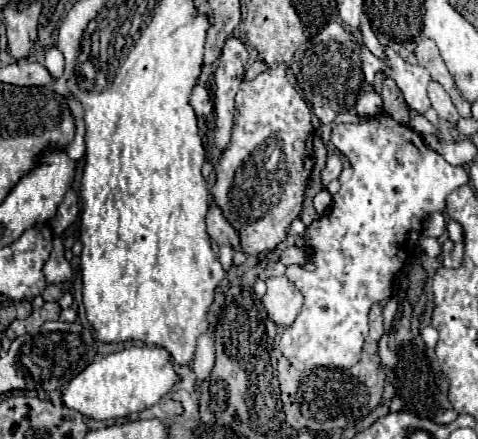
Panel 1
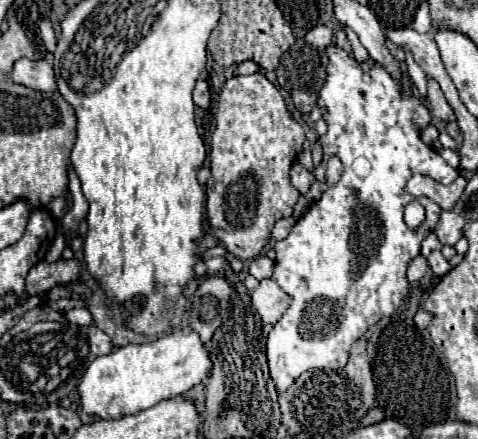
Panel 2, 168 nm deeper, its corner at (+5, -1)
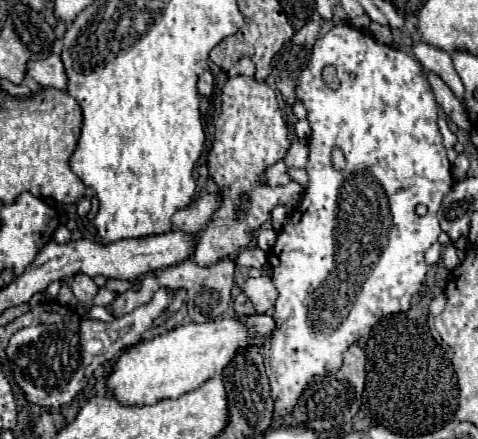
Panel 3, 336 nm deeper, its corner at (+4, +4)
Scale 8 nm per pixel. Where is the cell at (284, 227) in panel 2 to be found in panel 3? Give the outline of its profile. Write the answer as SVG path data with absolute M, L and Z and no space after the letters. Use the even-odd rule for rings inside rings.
M277 206L277 208L271 212L271 224L273 224L273 230L279 232L287 222L289 222L289 210L287 210L285 206Z

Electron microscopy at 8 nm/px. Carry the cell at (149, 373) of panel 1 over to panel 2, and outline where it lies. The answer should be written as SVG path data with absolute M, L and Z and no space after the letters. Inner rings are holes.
M174 331L158 337L152 343L118 347L108 355L96 357L86 369L78 393L84 413L98 415L102 419L118 419L124 415L136 415L154 407L164 399L174 399L202 383L212 371L210 355L196 331Z

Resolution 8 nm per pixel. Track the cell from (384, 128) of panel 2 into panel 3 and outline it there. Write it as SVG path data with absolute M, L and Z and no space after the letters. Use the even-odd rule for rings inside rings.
M335 26L333 30L329 30L327 34L323 34L315 46L313 46L313 56L309 62L309 68L301 72L299 76L299 86L297 86L297 98L305 104L307 108L307 120L311 124L311 138L309 138L309 162L305 166L307 174L309 174L309 186L307 186L307 194L303 196L301 204L295 208L295 212L291 214L291 220L287 222L287 226L281 228L277 244L269 250L269 264L271 264L271 276L273 282L279 290L279 298L273 310L273 320L275 320L275 328L271 332L271 336L265 340L265 348L269 344L269 382L271 382L271 396L275 400L275 416L285 416L287 412L291 412L291 406L295 406L299 394L303 392L303 388L307 386L307 382L315 376L315 374L327 374L327 372L335 372L339 370L339 366L343 364L343 352L361 338L361 334L367 334L383 316L389 314L397 314L397 312L407 312L413 294L421 288L423 280L425 280L425 272L427 272L427 264L423 260L425 250L437 240L437 236L441 234L439 228L439 220L437 220L437 210L441 206L443 196L447 194L447 190L451 190L453 186L453 174L451 174L451 164L447 160L445 148L441 144L441 134L437 130L437 102L435 96L427 84L427 78L419 66L419 62L415 58L411 58L409 54L401 52L399 48L391 48L385 44L379 44L373 36L367 36L369 32L365 30L355 30L351 26ZM325 66L335 66L337 68L337 76L339 76L339 88L331 90L329 86L325 86L321 72ZM339 146L345 154L347 166L343 172L335 172L331 166L331 148ZM417 204L425 204L429 208L427 216L417 216L413 212L413 208Z

